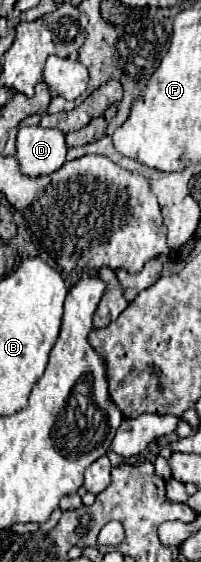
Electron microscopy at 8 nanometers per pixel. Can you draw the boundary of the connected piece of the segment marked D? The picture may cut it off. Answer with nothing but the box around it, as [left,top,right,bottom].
[17,127,65,177]

